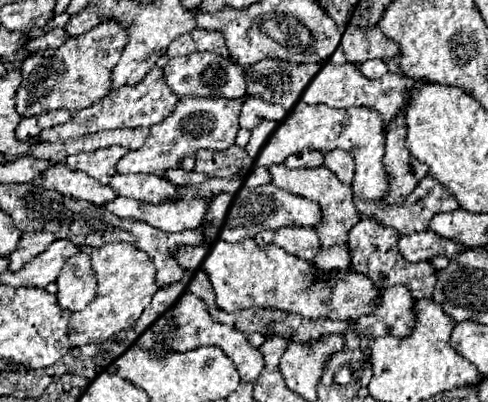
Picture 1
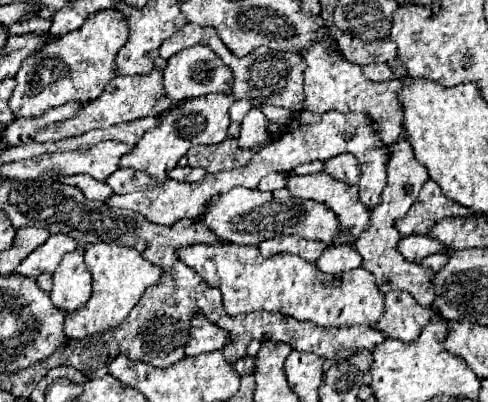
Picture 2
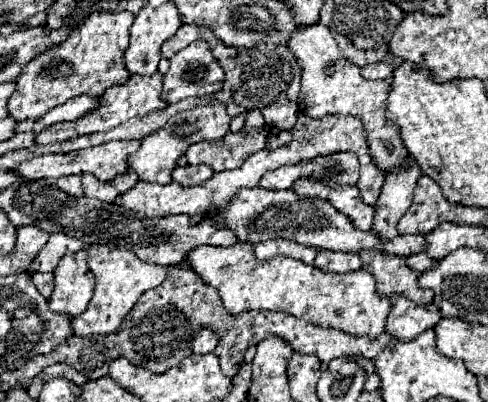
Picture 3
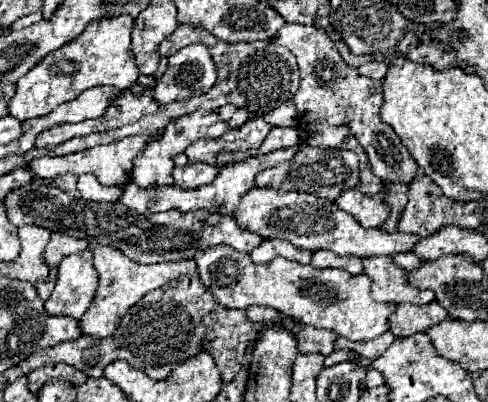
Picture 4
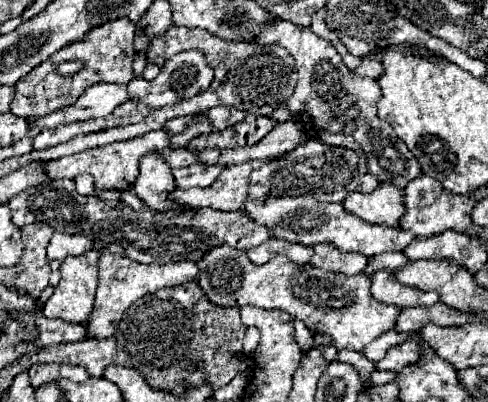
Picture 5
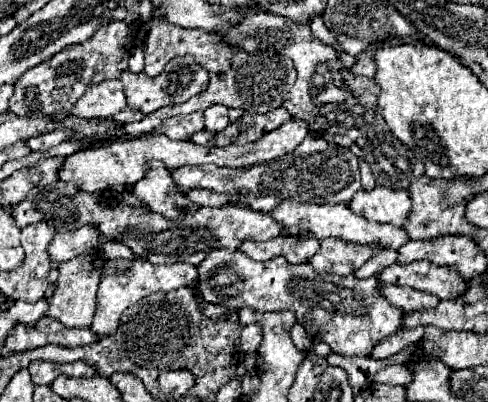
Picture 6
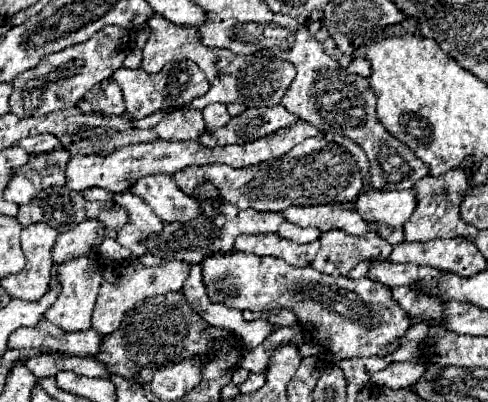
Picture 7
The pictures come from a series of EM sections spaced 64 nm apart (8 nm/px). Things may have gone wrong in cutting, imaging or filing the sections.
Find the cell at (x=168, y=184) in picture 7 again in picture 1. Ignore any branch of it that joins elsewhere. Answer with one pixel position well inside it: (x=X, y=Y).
(x=199, y=123)

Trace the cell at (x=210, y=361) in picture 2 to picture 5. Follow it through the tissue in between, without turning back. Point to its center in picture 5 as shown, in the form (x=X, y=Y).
(x=140, y=398)

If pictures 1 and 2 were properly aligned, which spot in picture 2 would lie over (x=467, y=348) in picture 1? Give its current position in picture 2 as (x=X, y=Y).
(x=470, y=350)

